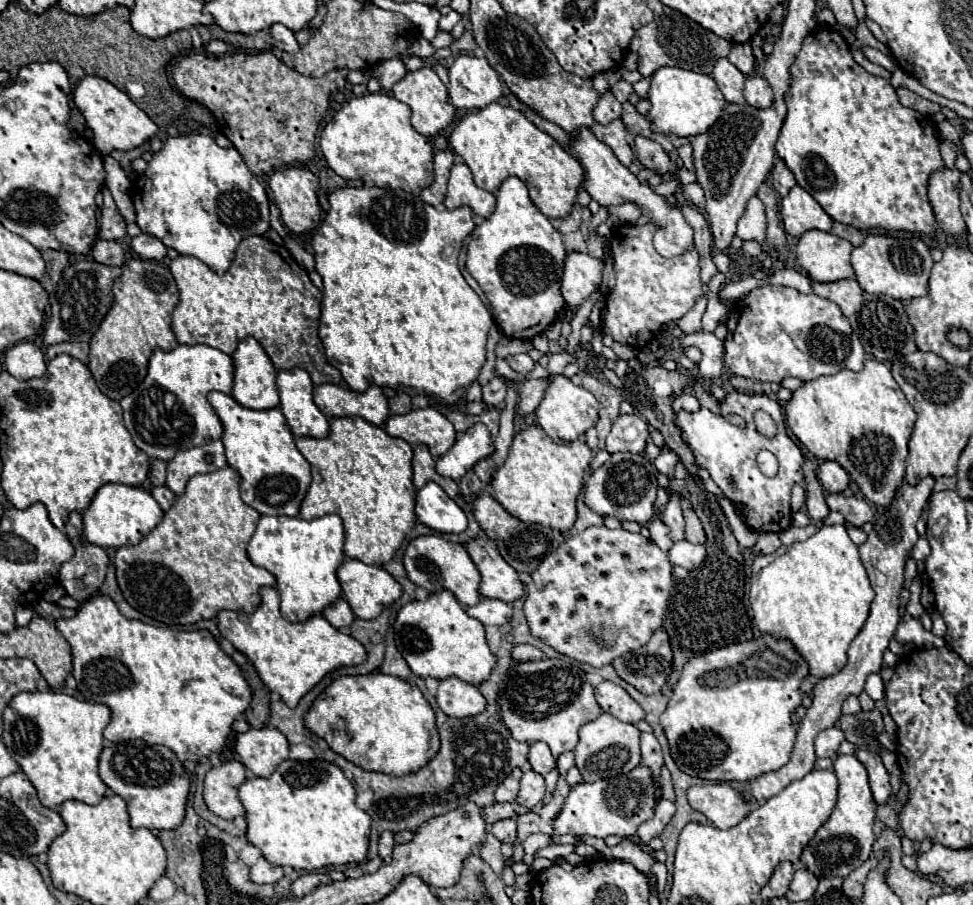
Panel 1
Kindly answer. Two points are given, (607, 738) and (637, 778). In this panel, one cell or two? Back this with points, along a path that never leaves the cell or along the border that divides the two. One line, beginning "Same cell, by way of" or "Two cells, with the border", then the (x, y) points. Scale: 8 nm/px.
Two cells, with the border (583, 780), (588, 783), (602, 779), (608, 780), (618, 775), (628, 774), (632, 769), (641, 764)

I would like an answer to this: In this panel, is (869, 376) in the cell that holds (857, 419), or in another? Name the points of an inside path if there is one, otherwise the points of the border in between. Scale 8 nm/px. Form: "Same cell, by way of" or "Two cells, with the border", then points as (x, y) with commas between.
Same cell, by way of (852, 409)

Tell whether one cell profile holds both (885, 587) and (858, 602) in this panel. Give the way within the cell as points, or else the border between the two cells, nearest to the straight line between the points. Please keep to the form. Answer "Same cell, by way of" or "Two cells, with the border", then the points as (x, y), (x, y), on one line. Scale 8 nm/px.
Two cells, with the border (852, 641), (858, 636), (862, 627), (864, 627), (864, 623), (868, 620), (870, 605), (875, 597), (875, 591), (872, 589), (870, 578), (860, 556)

